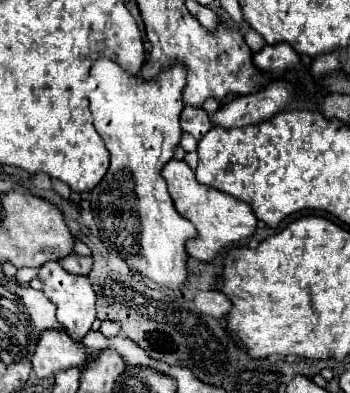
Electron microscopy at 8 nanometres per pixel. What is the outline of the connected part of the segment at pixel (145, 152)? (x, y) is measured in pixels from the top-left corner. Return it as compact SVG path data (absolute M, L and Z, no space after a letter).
M98 59L86 81L86 97L90 101L90 111L94 119L94 127L106 143L110 151L110 167L104 179L92 189L92 213L98 223L100 239L108 249L118 249L118 255L138 273L152 279L164 287L182 287L186 283L186 249L184 243L194 237L196 229L190 221L182 219L174 209L172 197L166 189L166 181L162 179L162 167L174 157L174 149L180 143L180 113L184 109L182 93L186 87L186 65L176 61L168 71L158 73L156 77L144 81L140 75L132 75L124 71L118 63L110 59Z

